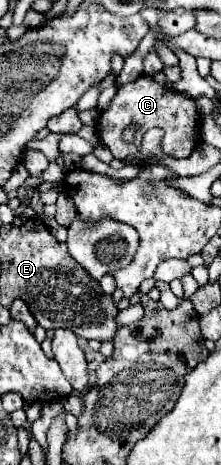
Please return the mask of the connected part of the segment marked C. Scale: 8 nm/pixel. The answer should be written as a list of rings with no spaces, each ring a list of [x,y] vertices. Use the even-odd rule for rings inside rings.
[[[139,77],[131,83],[125,83],[117,89],[117,95],[111,99],[109,107],[99,115],[99,139],[101,143],[113,153],[115,159],[125,159],[127,155],[133,155],[141,147],[141,137],[151,127],[161,127],[165,131],[163,137],[163,151],[171,157],[189,157],[201,143],[201,113],[197,111],[195,99],[171,91],[169,87],[163,87],[155,83],[151,77]],[[133,125],[135,137],[131,143],[123,141],[123,129]]]

